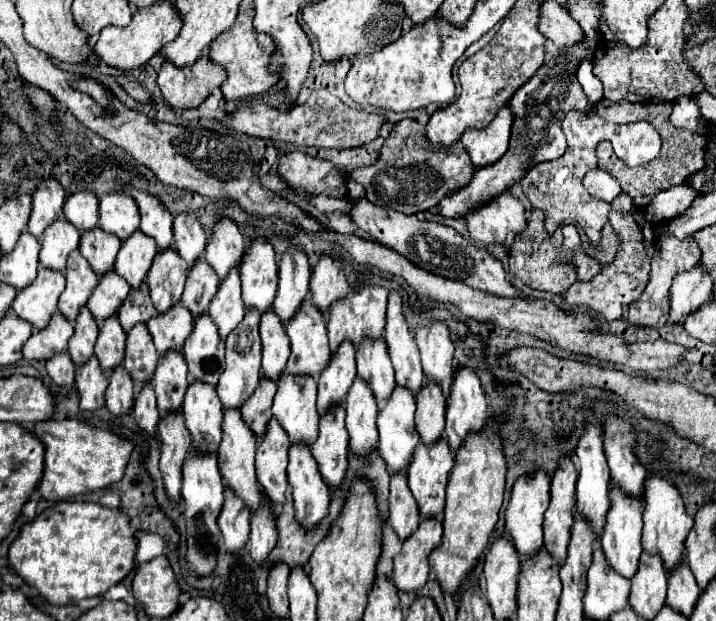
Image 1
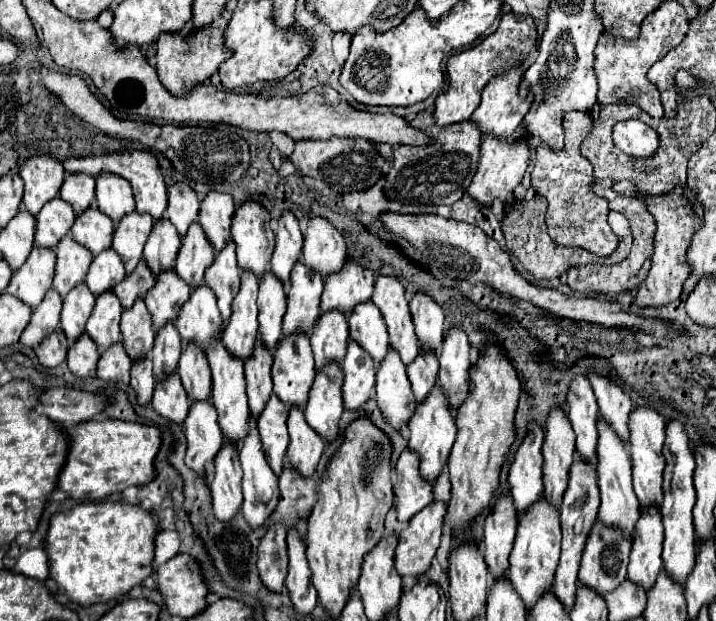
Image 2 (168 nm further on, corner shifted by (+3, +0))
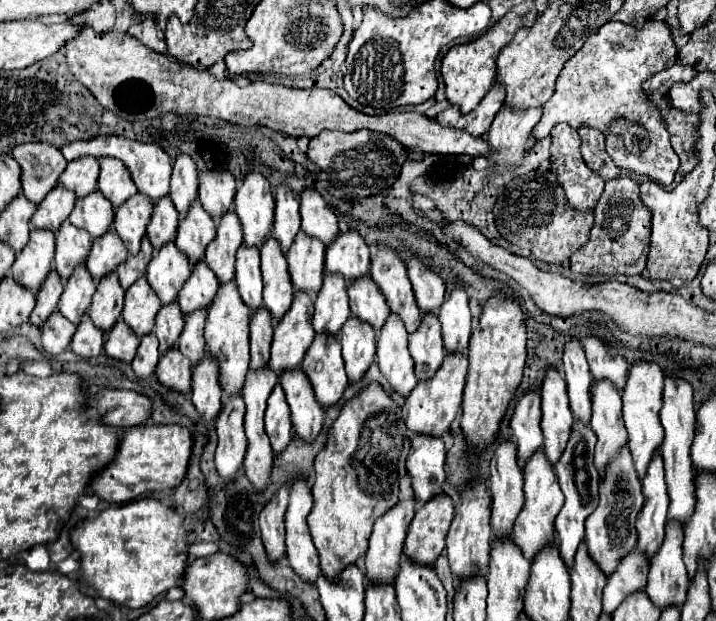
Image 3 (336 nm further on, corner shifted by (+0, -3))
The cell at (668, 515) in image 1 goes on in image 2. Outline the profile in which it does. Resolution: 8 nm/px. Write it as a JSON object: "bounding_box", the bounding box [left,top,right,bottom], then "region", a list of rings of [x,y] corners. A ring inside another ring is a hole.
{"bounding_box":[631,408,665,508],"region":[[[637,408],[631,412],[631,462],[633,462],[633,488],[641,508],[659,508],[663,502],[663,470],[665,470],[665,420],[651,408]]]}

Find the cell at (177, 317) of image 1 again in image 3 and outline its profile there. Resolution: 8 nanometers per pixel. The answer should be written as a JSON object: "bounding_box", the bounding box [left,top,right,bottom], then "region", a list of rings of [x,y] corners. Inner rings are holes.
{"bounding_box":[148,243,190,303],"region":[[[164,243],[148,263],[148,281],[162,303],[172,303],[178,297],[182,283],[190,277],[190,261],[176,247],[176,243]]]}

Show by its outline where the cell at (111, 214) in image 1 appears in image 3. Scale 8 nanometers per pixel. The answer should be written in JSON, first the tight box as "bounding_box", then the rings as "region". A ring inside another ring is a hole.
{"bounding_box":[98,157,138,209],"region":[[[102,157],[100,159],[98,189],[114,205],[114,209],[120,207],[128,197],[132,197],[138,191],[134,187],[128,167],[116,157]]]}

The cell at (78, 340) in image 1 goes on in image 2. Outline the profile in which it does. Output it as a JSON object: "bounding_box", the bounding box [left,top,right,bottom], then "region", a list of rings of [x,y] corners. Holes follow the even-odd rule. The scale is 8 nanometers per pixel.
{"bounding_box":[61,284,95,340],"region":[[[79,284],[79,288],[73,288],[67,298],[63,300],[63,312],[61,312],[61,328],[69,340],[77,340],[85,334],[85,324],[91,316],[95,304],[95,296],[87,292],[85,284]]]}

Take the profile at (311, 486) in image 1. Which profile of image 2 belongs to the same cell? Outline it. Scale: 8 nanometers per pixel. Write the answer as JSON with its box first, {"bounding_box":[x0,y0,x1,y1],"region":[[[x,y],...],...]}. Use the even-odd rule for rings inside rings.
{"bounding_box":[287,408,325,476],"region":[[[291,408],[287,426],[291,438],[287,448],[289,466],[297,470],[301,476],[313,476],[325,448],[323,438],[319,438],[319,434],[313,432],[313,428],[309,428],[301,408]]]}

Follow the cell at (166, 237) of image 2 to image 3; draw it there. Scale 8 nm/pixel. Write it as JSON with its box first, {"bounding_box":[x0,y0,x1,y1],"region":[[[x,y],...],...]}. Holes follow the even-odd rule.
{"bounding_box":[146,195,180,249],"region":[[[168,195],[154,203],[154,213],[152,213],[148,229],[146,229],[146,235],[150,237],[150,243],[154,245],[154,249],[160,249],[164,243],[174,241],[174,235],[178,229],[178,219],[180,219],[180,215]]]}

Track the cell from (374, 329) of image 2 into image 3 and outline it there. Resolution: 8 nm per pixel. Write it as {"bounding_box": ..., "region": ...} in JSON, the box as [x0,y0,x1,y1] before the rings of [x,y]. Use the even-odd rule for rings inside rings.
{"bounding_box":[348,273,390,331],"region":[[[370,273],[354,279],[348,285],[352,315],[356,315],[362,321],[368,321],[376,331],[382,327],[386,315],[390,313],[390,307],[384,299],[382,291],[378,291],[378,289],[380,287],[376,285],[376,281],[372,279]]]}

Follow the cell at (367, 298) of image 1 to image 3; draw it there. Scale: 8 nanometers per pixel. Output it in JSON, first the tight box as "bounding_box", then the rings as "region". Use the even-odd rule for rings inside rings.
{"bounding_box":[326,229,370,281],"region":[[[356,229],[338,231],[336,239],[326,247],[326,273],[342,273],[346,281],[354,281],[370,267],[370,247]]]}

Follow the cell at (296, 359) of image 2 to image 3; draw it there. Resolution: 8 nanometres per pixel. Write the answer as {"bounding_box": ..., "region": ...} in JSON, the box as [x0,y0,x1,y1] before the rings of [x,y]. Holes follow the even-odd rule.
{"bounding_box":[270,291,314,373],"region":[[[294,291],[294,301],[290,309],[274,327],[270,367],[274,367],[276,373],[300,367],[314,339],[314,329],[310,323],[312,315],[314,315],[314,301],[310,293]]]}

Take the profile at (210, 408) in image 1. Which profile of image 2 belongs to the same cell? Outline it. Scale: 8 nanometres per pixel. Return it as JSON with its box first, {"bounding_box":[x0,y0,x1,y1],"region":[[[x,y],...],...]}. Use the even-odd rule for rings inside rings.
{"bounding_box":[177,348,211,402],"region":[[[187,348],[179,360],[177,374],[191,402],[211,400],[211,370],[209,362],[199,348]]]}

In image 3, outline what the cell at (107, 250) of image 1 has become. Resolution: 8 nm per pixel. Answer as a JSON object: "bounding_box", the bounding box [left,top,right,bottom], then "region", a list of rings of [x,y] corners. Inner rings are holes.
{"bounding_box":[68,189,114,239],"region":[[[96,189],[90,195],[76,201],[74,211],[68,217],[76,227],[86,229],[94,239],[98,235],[104,235],[112,227],[114,219],[114,207],[112,203]]]}

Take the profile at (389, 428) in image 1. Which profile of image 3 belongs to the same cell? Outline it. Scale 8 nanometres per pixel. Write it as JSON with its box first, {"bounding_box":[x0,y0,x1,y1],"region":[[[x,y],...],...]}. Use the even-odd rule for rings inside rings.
{"bounding_box":[376,311,418,397],"region":[[[392,311],[378,333],[376,357],[388,383],[406,397],[418,379],[414,375],[414,359],[408,351],[408,331],[402,319]]]}

